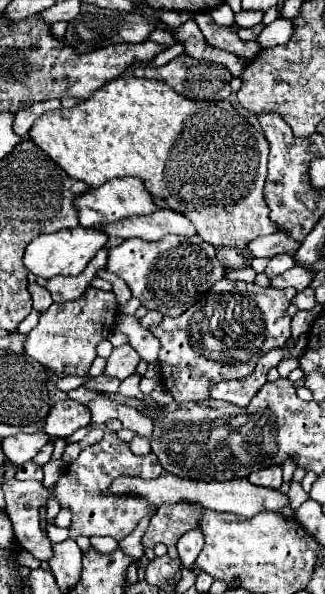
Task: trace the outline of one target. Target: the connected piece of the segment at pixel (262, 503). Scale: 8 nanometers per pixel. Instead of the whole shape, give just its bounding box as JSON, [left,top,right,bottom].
[108,471,290,517]

